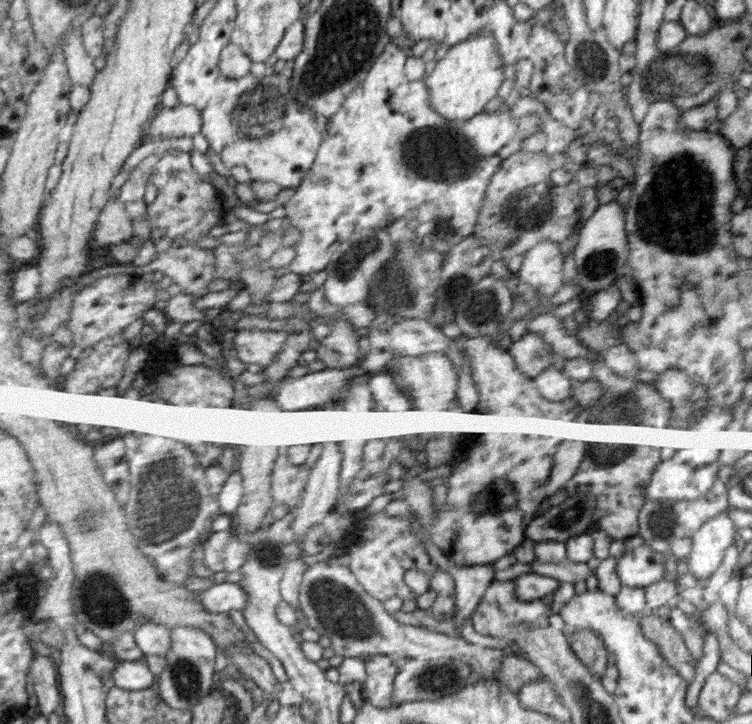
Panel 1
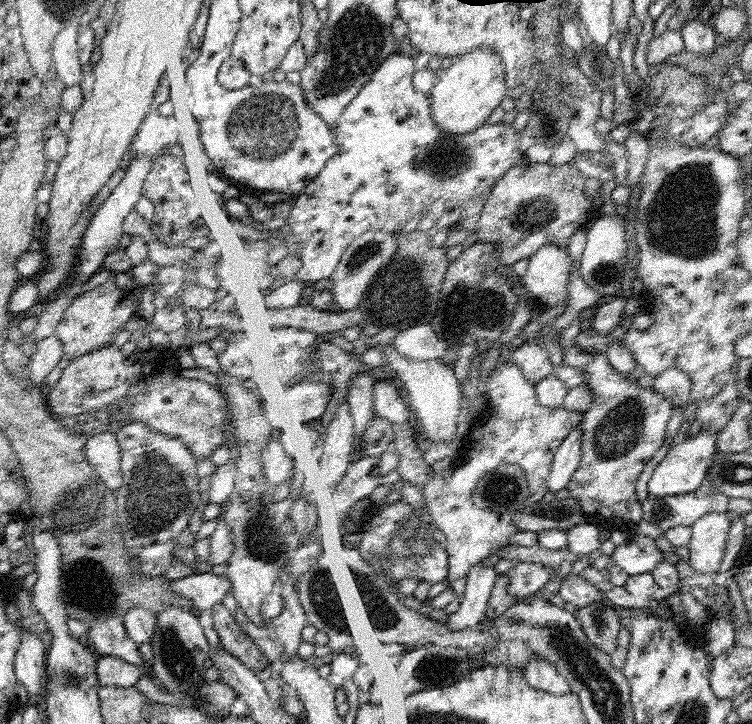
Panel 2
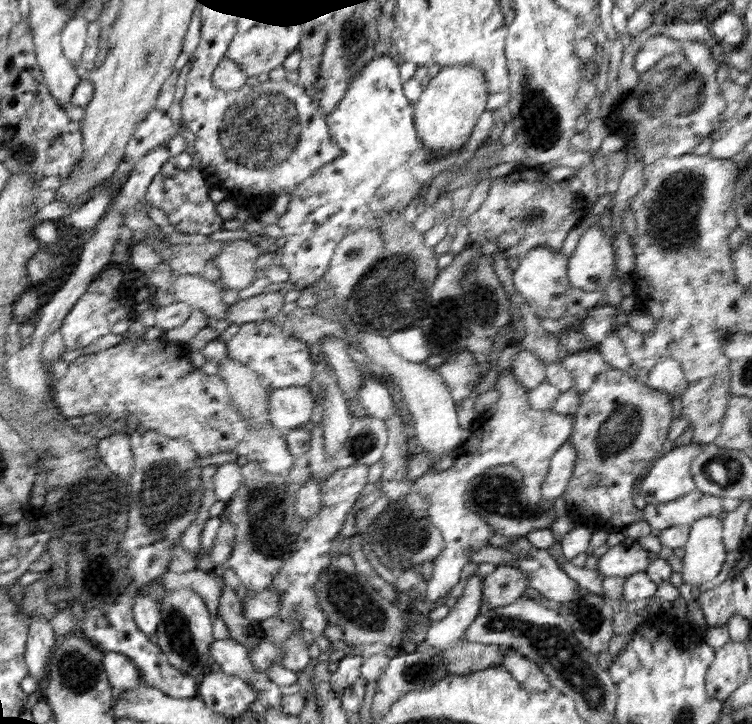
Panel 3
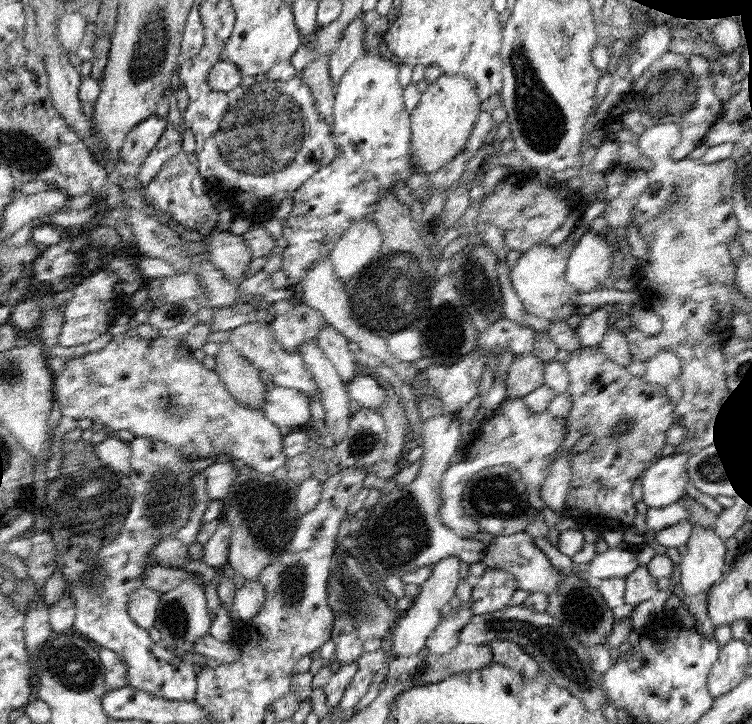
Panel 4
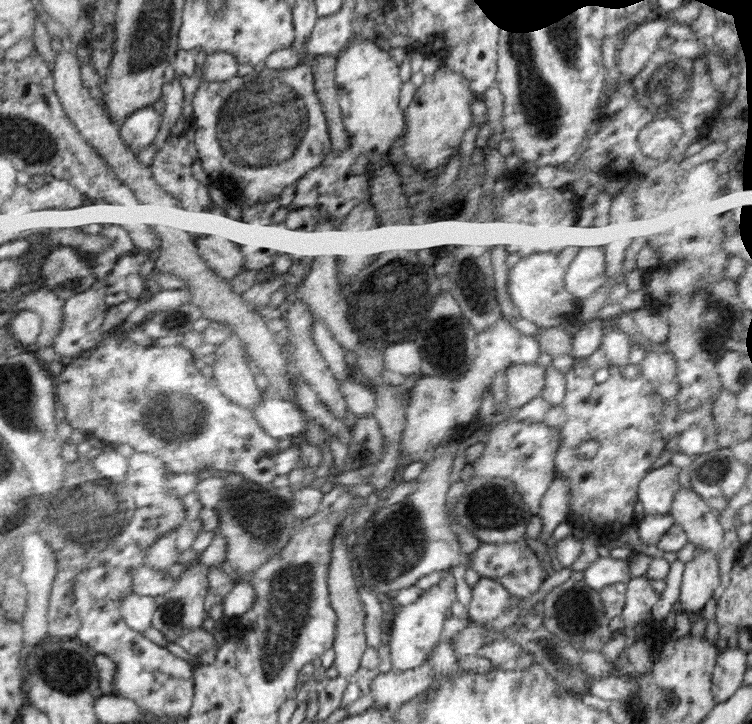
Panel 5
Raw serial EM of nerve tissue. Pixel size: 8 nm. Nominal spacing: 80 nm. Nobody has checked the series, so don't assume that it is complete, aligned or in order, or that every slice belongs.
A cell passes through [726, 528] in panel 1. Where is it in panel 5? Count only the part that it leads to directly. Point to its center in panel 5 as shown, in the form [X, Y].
[701, 577]

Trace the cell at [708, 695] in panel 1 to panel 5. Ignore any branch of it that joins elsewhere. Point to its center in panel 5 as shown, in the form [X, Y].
[728, 673]

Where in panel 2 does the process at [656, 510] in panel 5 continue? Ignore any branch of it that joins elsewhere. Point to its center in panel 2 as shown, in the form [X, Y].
[684, 469]

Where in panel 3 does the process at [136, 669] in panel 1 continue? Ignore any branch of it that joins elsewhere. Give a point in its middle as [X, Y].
[124, 673]

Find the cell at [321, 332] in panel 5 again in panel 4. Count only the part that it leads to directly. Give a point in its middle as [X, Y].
[335, 347]

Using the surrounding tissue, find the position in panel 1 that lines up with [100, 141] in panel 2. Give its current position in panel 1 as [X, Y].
[108, 134]

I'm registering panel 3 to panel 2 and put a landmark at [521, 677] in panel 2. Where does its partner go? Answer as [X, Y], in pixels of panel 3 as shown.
[510, 681]

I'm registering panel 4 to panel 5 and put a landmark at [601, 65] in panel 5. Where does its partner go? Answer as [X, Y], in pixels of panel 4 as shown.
[601, 74]

